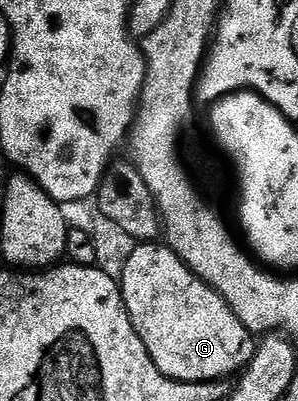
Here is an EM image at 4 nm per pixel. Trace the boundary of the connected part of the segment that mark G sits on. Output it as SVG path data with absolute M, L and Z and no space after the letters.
M138 244L119 284L131 323L165 376L175 381L220 381L240 374L249 364L255 348L254 334L239 323L225 300L164 244Z

